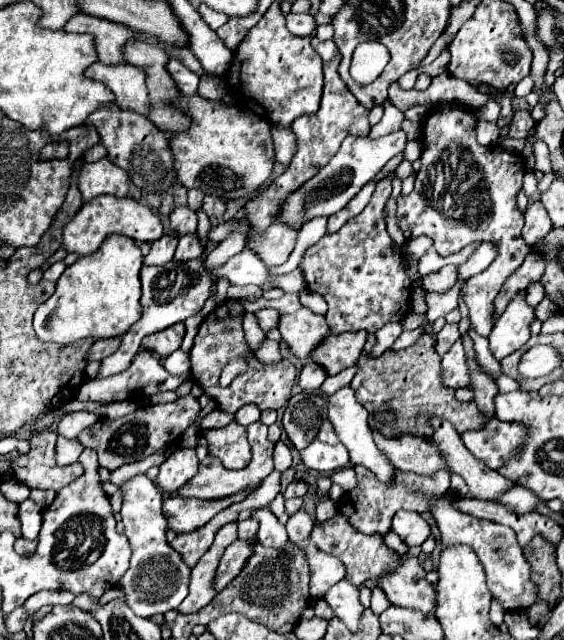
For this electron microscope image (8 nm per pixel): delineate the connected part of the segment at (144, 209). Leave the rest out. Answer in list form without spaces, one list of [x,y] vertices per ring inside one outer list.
[[[98,196],[92,202],[86,202],[76,216],[66,224],[64,228],[64,242],[62,246],[68,252],[76,252],[78,256],[88,256],[94,254],[102,242],[112,236],[112,234],[122,234],[132,238],[136,244],[142,242],[156,242],[164,234],[164,226],[160,216],[156,216],[148,206],[138,204],[132,198],[114,198],[114,196]]]

